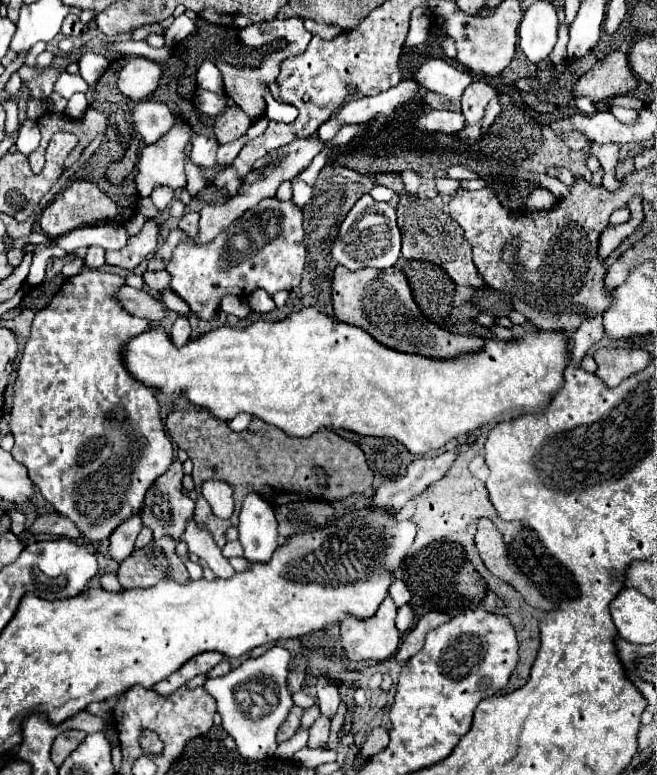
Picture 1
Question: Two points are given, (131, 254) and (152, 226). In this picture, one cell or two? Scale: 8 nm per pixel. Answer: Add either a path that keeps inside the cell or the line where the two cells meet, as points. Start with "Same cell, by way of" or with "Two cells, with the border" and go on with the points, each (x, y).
Same cell, by way of (144, 240)

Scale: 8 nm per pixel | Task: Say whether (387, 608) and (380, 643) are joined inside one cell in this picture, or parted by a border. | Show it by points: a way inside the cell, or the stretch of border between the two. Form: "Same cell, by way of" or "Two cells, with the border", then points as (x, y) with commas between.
Same cell, by way of (382, 626)

